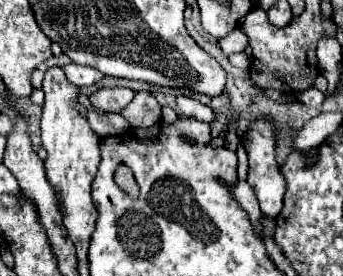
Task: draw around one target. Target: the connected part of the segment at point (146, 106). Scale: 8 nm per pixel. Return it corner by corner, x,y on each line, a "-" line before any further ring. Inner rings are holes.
139,91
134,95
132,103
122,111
122,115
132,127
152,127
161,120
161,106
150,93

